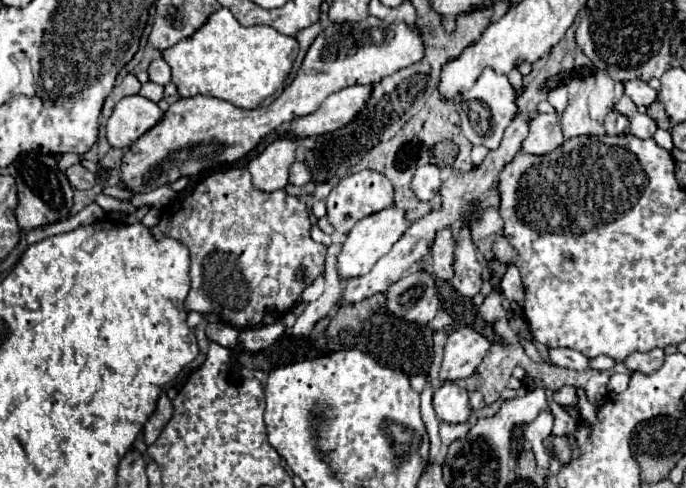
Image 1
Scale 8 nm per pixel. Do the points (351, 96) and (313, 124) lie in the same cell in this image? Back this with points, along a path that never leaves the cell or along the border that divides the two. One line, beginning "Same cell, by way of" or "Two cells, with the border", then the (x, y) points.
Same cell, by way of (334, 114)

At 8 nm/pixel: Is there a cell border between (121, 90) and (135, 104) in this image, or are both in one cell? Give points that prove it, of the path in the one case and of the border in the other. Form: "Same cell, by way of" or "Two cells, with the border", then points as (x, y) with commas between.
Two cells, with the border (105, 122), (110, 118), (116, 103), (120, 99), (139, 94)

